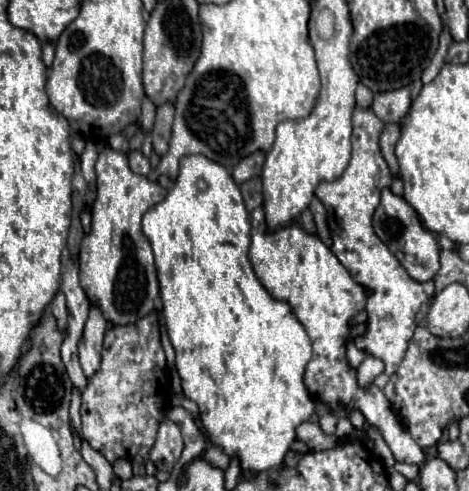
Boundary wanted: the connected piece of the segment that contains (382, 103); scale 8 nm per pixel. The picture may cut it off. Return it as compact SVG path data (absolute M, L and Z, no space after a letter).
M399 88L393 92L375 94L371 110L385 122L385 124L399 124L411 108L411 94L409 88Z

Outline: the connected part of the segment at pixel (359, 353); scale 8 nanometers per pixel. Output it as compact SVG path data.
M351 338L349 342L347 342L347 360L349 360L349 366L359 366L361 362L363 362L363 358L365 358L365 352L363 350L359 350L357 346L355 346L355 340Z

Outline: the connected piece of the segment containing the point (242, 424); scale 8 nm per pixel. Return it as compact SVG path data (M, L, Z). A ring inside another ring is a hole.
M185 156L181 158L179 164L179 176L175 180L175 186L171 188L171 192L167 194L167 198L159 204L155 204L153 208L149 208L143 216L143 232L151 242L151 248L155 252L155 266L157 266L157 274L159 274L159 288L161 288L161 302L163 302L163 318L167 324L167 332L171 338L171 344L175 348L175 366L177 372L181 376L181 386L183 386L183 394L193 400L199 406L199 420L201 426L207 432L207 438L213 446L221 448L229 458L239 458L241 462L241 470L247 474L259 474L259 472L267 472L267 470L277 470L283 472L285 468L285 456L295 440L295 428L303 422L307 422L313 412L315 412L315 400L311 398L311 394L305 388L303 382L303 374L305 374L305 366L311 360L311 340L307 336L307 332L303 330L303 326L297 322L297 318L293 316L289 304L273 300L269 296L269 292L261 286L261 282L255 278L251 262L247 258L249 252L249 212L245 210L239 186L233 182L231 174L217 162L207 160L205 156ZM205 182L207 186L201 188L199 184Z

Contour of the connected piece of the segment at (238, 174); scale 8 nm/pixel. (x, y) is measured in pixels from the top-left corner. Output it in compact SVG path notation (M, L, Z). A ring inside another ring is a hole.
M255 152L253 156L247 156L245 160L241 160L241 164L237 164L233 168L233 178L237 184L243 184L251 178L257 178L261 174L261 168L263 168L263 162L265 162L265 154L263 152Z

